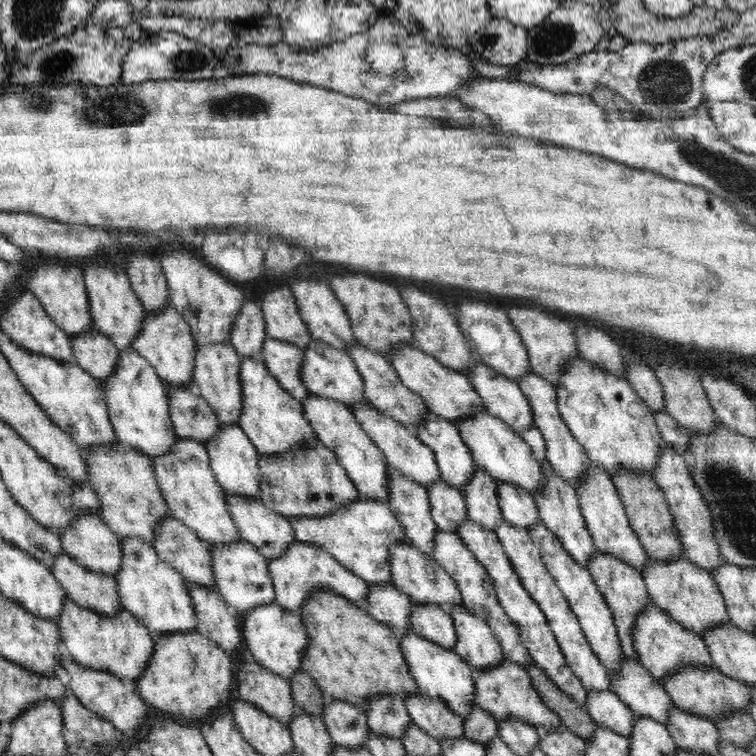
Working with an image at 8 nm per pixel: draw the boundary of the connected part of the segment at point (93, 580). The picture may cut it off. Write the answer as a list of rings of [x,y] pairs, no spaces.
[[[64,550],[57,557],[53,568],[50,570],[58,583],[64,588],[67,598],[71,599],[76,605],[95,610],[101,616],[114,616],[122,610],[121,595],[119,595],[117,583],[113,576],[86,569],[76,563]]]

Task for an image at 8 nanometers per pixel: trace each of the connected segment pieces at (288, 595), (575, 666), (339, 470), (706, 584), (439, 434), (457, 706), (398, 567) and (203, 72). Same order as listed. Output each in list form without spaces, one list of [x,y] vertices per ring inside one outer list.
[[[296,540],[289,550],[281,557],[268,560],[269,573],[276,592],[276,603],[283,609],[294,614],[302,612],[302,605],[317,591],[334,593],[356,603],[365,605],[371,592],[371,584],[356,576],[352,571],[341,566],[331,555],[320,546]]]
[[[506,519],[500,525],[497,525],[494,532],[498,536],[514,571],[520,576],[524,589],[532,596],[532,599],[544,613],[548,625],[550,625],[560,649],[562,649],[562,654],[575,676],[582,681],[587,691],[610,690],[608,671],[590,648],[577,615],[571,610],[568,600],[556,585],[554,578],[549,574],[548,568],[541,558],[539,544],[533,542],[528,531],[516,528],[516,526],[508,523]]]
[[[306,440],[300,450],[260,453],[260,490],[257,497],[267,508],[290,518],[322,518],[358,499],[358,489],[336,453],[315,440]]]
[[[649,558],[649,564],[640,572],[652,604],[668,613],[672,620],[685,626],[686,630],[700,635],[706,632],[706,628],[710,630],[712,626],[731,624],[722,592],[712,579],[710,571],[698,567],[686,558],[676,561],[656,561]]]
[[[428,412],[415,432],[418,439],[434,451],[442,480],[458,490],[466,488],[478,464],[472,459],[470,447],[464,443],[456,424]]]
[[[408,628],[406,634],[401,634],[400,649],[407,661],[412,677],[416,679],[418,688],[422,695],[429,696],[434,700],[444,702],[448,708],[453,709],[463,719],[472,712],[474,706],[474,672],[471,667],[459,656],[454,649],[446,649],[438,646],[424,637],[414,634],[414,631]]]
[[[407,541],[391,546],[391,570],[396,590],[406,594],[414,603],[439,605],[445,609],[464,606],[456,581],[430,555],[418,551]]]
[[[150,31],[143,34],[136,42],[132,41],[130,52],[124,56],[124,64],[122,64],[122,78],[120,83],[123,85],[142,84],[148,81],[164,81],[164,80],[202,80],[213,78],[213,72],[217,63],[220,62],[213,54],[210,47],[203,46],[196,40],[188,39],[188,37],[176,31],[158,31],[156,34]]]

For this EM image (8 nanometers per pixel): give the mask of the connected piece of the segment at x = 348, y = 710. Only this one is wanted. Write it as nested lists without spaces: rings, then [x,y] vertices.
[[[328,698],[321,716],[335,744],[352,750],[366,745],[371,730],[362,709],[349,702]]]

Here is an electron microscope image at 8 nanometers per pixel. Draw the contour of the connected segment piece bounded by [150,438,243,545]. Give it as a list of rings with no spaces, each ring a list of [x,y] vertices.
[[[178,438],[169,452],[164,452],[162,456],[150,456],[150,460],[170,516],[182,522],[209,545],[228,545],[243,541],[240,530],[228,511],[225,489],[218,483],[206,447],[201,442],[191,438]]]

